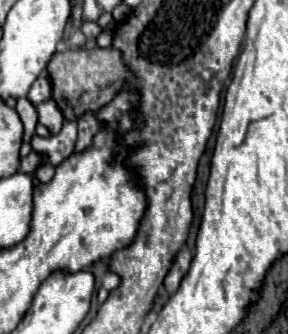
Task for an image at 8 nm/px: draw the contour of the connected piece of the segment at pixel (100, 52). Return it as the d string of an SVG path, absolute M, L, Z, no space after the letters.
M108 47L108 49L68 49L64 53L56 53L48 67L46 67L50 79L52 79L52 99L60 107L64 119L70 121L78 119L86 111L98 111L104 105L112 101L112 97L124 87L126 81L132 79L132 73L124 67L120 61L120 51Z

